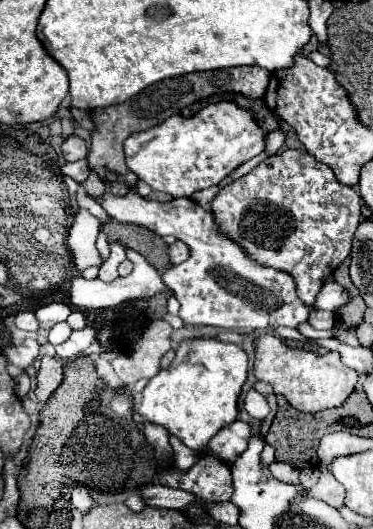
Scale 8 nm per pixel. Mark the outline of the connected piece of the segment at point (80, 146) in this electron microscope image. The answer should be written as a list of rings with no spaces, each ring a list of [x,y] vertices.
[[[70,136],[66,138],[66,142],[62,144],[62,150],[64,150],[64,158],[68,162],[76,162],[76,160],[82,160],[88,156],[88,148],[86,148],[86,140],[80,138],[80,136]]]

